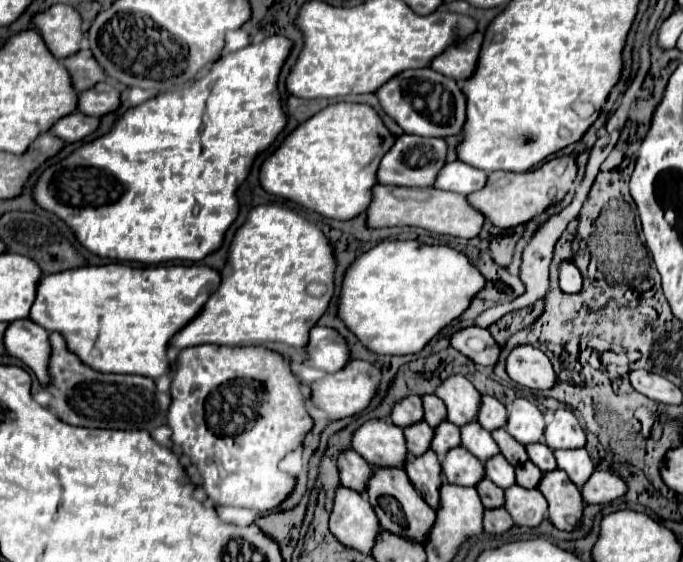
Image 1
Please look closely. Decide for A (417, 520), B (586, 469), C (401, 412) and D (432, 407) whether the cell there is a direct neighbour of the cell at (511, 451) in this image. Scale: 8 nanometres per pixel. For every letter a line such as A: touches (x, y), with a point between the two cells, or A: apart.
A: apart
B: apart
C: apart
D: apart

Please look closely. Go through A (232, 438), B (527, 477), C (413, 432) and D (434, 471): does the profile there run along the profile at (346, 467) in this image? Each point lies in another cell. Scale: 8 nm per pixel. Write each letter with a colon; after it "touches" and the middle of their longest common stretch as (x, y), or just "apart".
A: apart
B: apart
C: apart
D: apart

